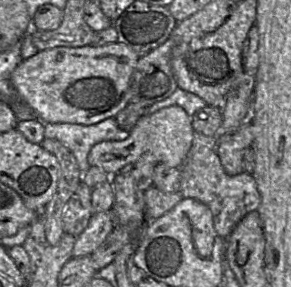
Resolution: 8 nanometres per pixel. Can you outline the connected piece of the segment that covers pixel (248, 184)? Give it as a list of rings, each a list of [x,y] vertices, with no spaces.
[[[215,150],[199,160],[186,160],[181,166],[179,192],[184,198],[192,198],[207,205],[213,215],[214,228],[218,235],[227,239],[236,225],[250,212],[257,211],[261,196],[252,174],[243,172],[229,175]]]

